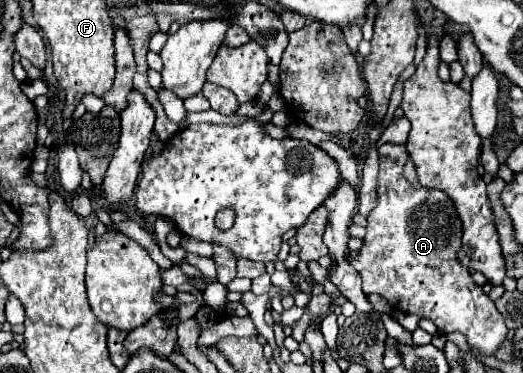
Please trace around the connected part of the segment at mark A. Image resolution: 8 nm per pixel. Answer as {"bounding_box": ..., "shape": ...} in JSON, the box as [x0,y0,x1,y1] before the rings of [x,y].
{"bounding_box":[348,143,506,355],"shape":[[[386,143],[378,147],[380,151],[380,169],[378,169],[378,203],[368,215],[364,243],[356,255],[348,255],[348,263],[362,277],[362,291],[366,295],[378,293],[382,295],[394,309],[404,313],[416,313],[430,319],[442,333],[460,331],[468,343],[480,351],[482,355],[494,355],[496,349],[506,339],[504,317],[496,309],[494,301],[482,291],[480,285],[472,281],[470,271],[460,263],[458,251],[462,249],[462,223],[452,207],[448,195],[438,189],[412,187],[408,179],[404,179],[404,163],[408,161],[406,147]]]}

